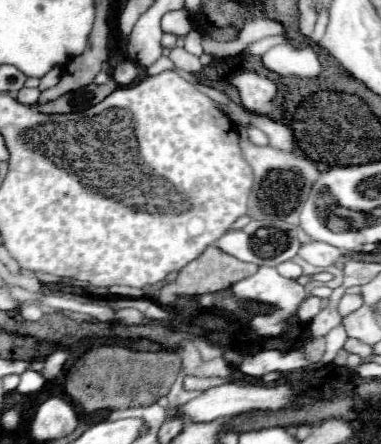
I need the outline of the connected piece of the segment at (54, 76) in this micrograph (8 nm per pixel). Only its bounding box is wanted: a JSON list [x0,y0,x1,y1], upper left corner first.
[41,69,61,91]

